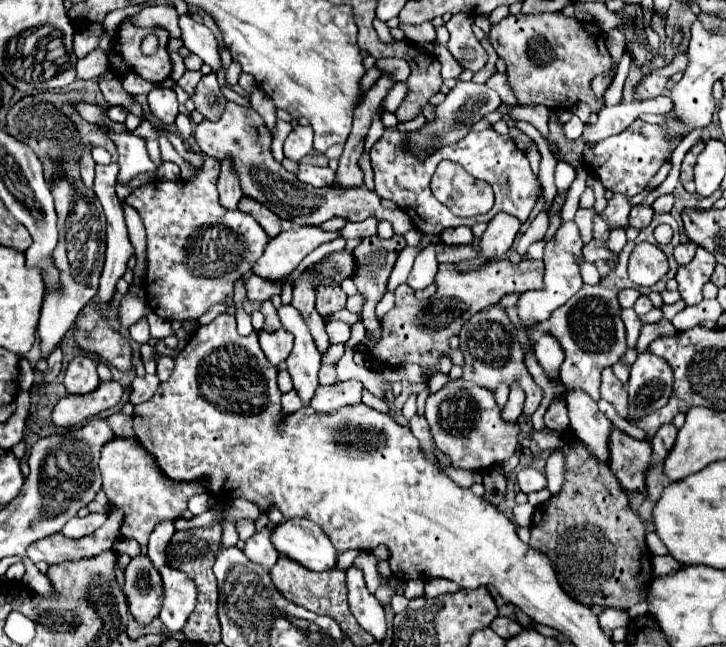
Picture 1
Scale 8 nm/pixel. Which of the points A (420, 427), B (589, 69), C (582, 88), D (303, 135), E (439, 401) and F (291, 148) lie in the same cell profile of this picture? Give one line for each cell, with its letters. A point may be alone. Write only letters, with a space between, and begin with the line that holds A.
A
B C
D F
E

